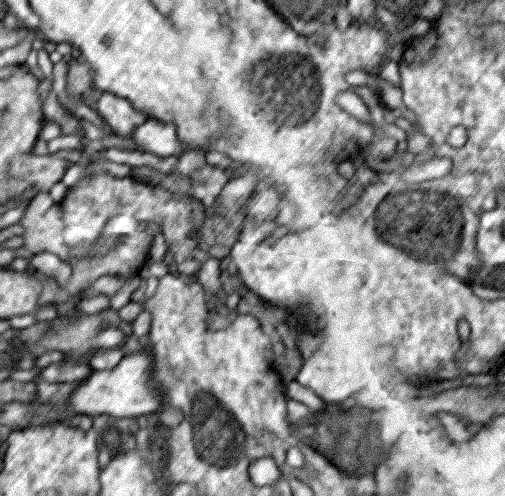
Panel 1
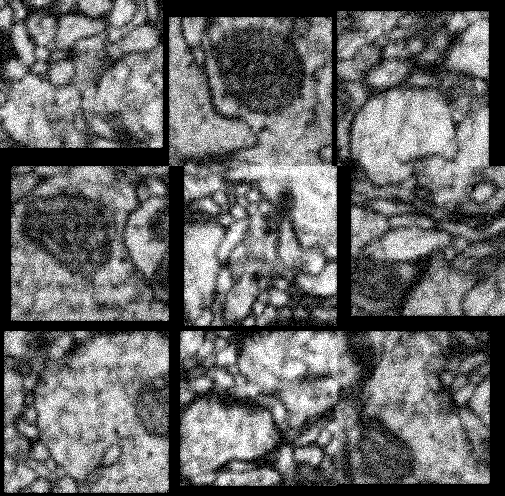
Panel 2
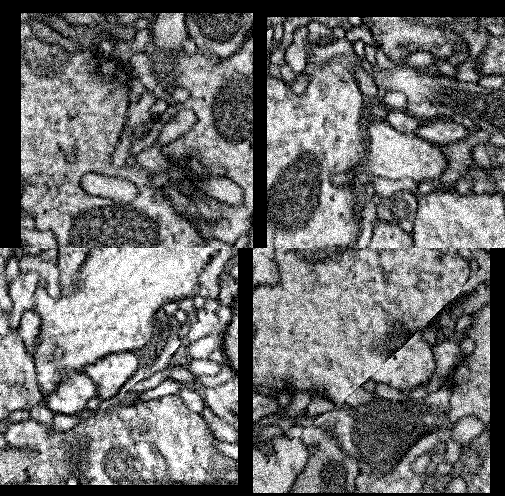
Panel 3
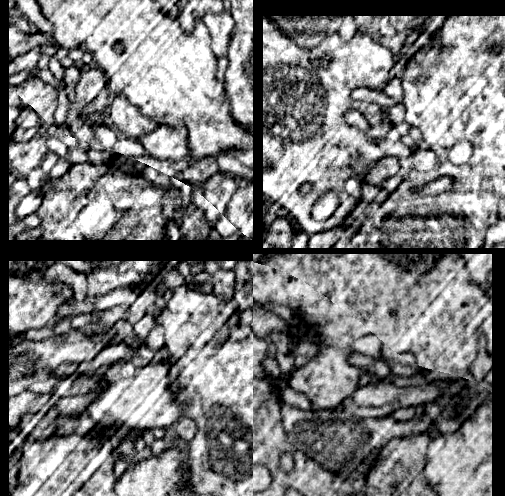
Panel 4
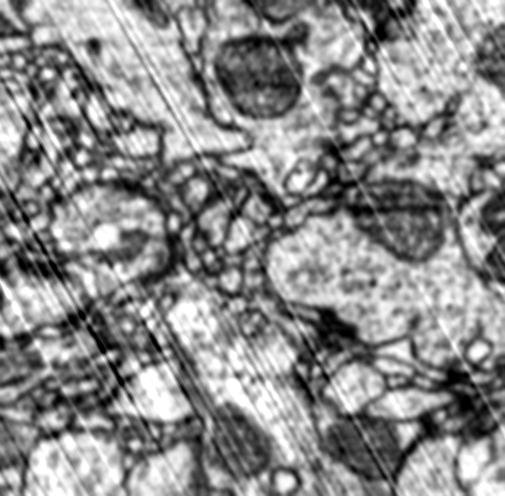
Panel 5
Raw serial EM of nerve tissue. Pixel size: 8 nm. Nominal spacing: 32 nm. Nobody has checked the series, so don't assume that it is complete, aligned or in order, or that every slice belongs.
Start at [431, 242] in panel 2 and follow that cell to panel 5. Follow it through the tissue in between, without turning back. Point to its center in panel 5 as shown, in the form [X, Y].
[408, 403]

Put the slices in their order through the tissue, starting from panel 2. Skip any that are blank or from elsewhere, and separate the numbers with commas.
2, 5, 4, 1, 3

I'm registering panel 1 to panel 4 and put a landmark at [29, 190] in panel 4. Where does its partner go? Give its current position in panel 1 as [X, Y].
[51, 203]

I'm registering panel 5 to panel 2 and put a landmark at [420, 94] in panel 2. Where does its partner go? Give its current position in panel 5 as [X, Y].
[92, 436]

